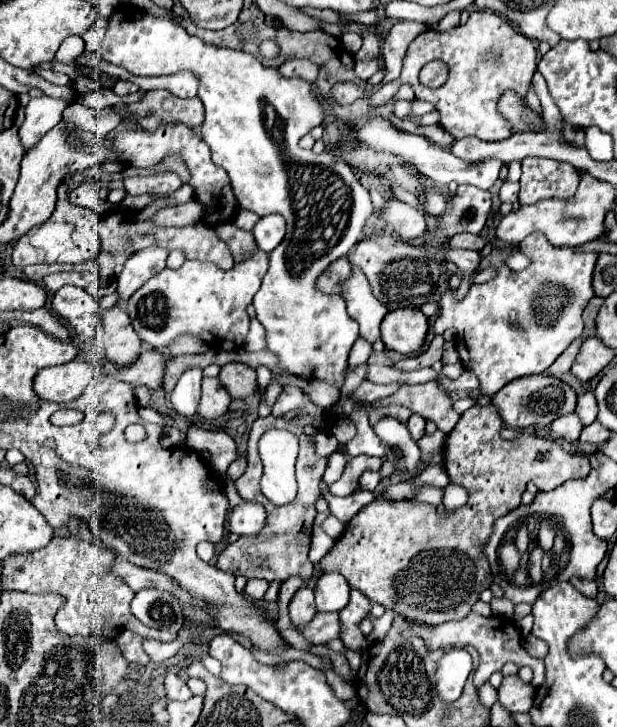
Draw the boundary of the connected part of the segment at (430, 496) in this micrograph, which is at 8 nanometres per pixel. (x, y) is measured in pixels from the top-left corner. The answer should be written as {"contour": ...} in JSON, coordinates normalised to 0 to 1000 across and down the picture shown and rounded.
{"contour":[[[686,669],[682,674],[676,674],[676,680],[669,682],[669,688],[689,691],[689,693],[699,693],[699,696],[712,696],[718,691],[718,671]]]}

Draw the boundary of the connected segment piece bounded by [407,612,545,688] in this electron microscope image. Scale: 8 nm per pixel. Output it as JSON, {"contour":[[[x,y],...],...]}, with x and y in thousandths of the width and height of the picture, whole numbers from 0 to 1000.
{"contour":[[[763,842],[757,850],[750,853],[741,853],[741,856],[721,856],[721,858],[712,858],[712,861],[679,861],[679,858],[669,858],[669,856],[660,856],[660,864],[666,867],[666,872],[686,878],[692,894],[718,894],[718,891],[728,891],[728,889],[757,889],[763,886],[773,897],[776,897],[776,919],[770,922],[770,946],[783,944],[793,930],[799,924],[809,924],[822,911],[831,911],[838,913],[841,919],[844,916],[857,916],[864,922],[864,946],[877,944],[880,941],[880,933],[883,933],[883,913],[880,908],[874,905],[864,905],[854,900],[854,894],[848,891],[848,880],[844,880],[844,872],[841,872],[841,864],[838,858],[828,853],[828,850],[818,850],[818,847],[776,847],[770,842]]]}

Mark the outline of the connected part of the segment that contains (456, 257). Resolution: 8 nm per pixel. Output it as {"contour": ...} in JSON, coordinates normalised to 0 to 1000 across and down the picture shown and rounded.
{"contour":[[[721,338],[715,347],[718,347],[718,352],[721,352],[724,360],[741,363],[741,369],[744,369],[747,377],[763,377],[763,374],[776,366],[776,360],[780,360],[776,347],[770,347],[770,344],[754,344],[754,341],[731,341],[731,338]]]}

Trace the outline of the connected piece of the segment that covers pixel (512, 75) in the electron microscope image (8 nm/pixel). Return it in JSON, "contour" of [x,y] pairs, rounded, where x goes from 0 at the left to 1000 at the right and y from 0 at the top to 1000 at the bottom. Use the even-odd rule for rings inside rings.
{"contour":[[[770,14],[750,36],[715,47],[702,41],[679,47],[663,61],[647,110],[669,121],[676,138],[692,138],[705,143],[708,154],[715,157],[712,171],[741,193],[754,187],[770,187],[780,193],[818,193],[831,182],[802,149],[806,135],[822,121],[831,121],[838,124],[838,129],[851,132],[867,94],[870,72],[857,52],[835,44],[825,30],[802,17]],[[699,83],[721,83],[731,96],[724,116],[708,124],[689,121],[676,110],[679,96]]]}

